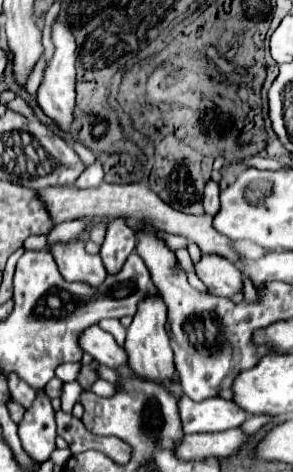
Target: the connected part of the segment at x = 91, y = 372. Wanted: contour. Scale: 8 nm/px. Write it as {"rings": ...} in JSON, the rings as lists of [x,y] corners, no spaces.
{"rings":[[[96,361],[92,363],[92,365],[82,365],[82,371],[80,371],[80,375],[78,375],[78,383],[84,387],[84,389],[88,389],[88,385],[92,385],[96,379],[98,379],[98,375],[96,375]]]}

